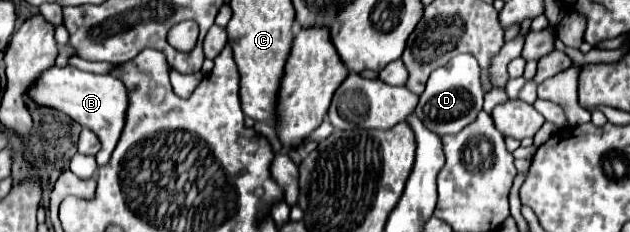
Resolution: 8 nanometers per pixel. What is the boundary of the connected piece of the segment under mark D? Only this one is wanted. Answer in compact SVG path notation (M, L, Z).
M459 54L451 58L447 66L437 68L425 86L425 92L419 98L419 104L415 108L415 116L437 136L457 134L461 132L469 122L475 120L475 114L483 108L483 90L479 84L479 64L471 54Z

